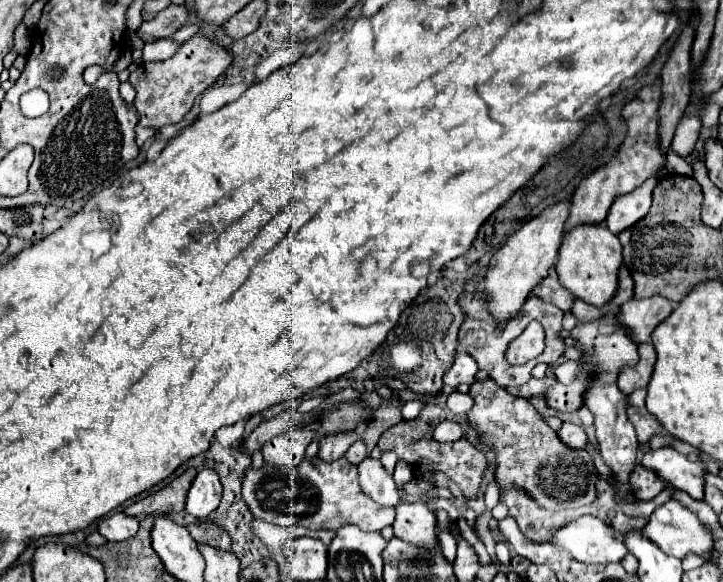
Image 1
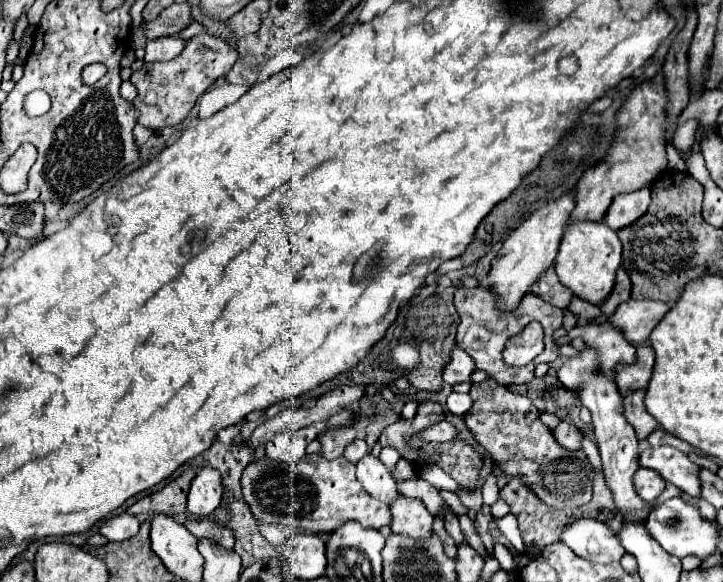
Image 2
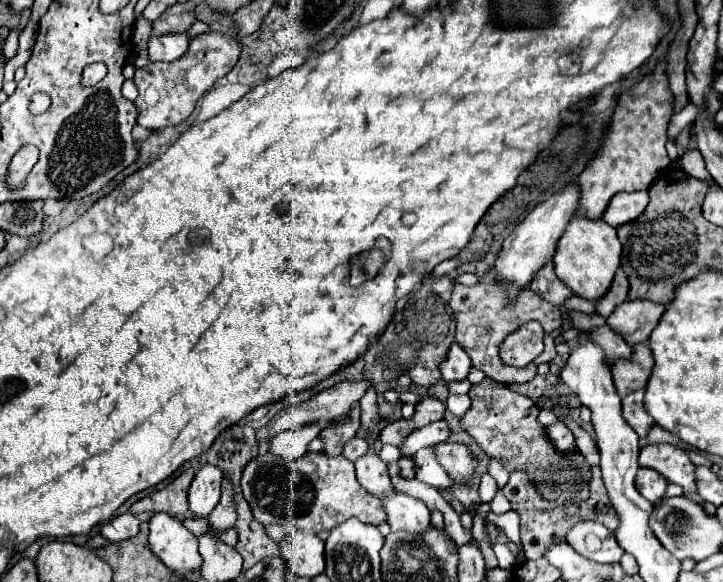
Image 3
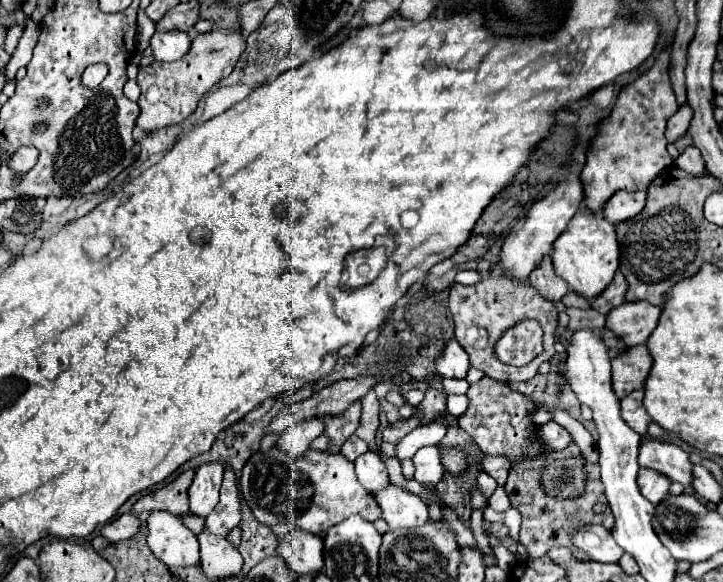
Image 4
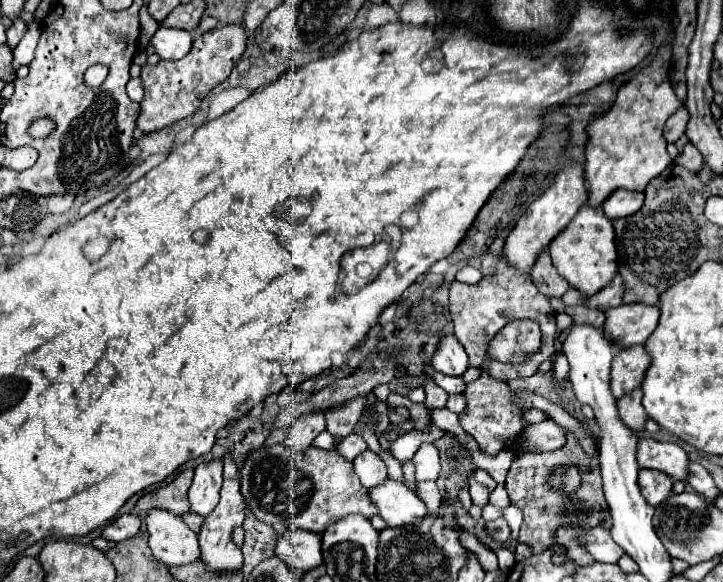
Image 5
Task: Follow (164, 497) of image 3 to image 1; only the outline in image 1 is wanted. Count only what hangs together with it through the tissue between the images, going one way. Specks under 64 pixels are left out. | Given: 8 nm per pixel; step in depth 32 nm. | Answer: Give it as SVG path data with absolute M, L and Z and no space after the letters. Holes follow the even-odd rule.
M188 468L184 474L174 478L168 486L162 490L134 502L128 506L124 512L130 516L140 516L140 514L174 514L182 512L186 506L186 494L196 476L196 468Z

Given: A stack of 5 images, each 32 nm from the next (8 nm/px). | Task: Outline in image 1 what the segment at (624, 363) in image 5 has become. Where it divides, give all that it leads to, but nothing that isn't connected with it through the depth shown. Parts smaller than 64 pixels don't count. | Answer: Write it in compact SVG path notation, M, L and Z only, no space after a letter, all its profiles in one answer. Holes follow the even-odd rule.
M650 342L640 344L638 346L638 354L640 360L636 366L624 366L618 374L618 388L628 396L630 392L638 390L638 388L646 388L654 370L654 362L656 362L656 352L654 346Z

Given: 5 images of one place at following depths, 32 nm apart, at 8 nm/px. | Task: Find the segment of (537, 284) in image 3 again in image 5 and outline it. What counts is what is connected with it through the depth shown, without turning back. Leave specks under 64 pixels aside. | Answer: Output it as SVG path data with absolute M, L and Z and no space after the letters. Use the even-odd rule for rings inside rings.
M540 252L540 256L536 258L532 270L532 280L534 284L540 288L540 292L544 296L562 296L568 290L568 282L556 272L550 256L546 252Z

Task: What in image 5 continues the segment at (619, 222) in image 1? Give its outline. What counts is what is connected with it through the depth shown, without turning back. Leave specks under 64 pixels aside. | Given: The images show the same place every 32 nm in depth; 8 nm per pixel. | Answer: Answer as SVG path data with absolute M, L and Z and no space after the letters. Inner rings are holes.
M620 188L620 190L614 190L602 202L602 210L610 220L614 220L620 216L630 216L632 212L638 212L642 202L644 202L644 192L632 192L632 190Z

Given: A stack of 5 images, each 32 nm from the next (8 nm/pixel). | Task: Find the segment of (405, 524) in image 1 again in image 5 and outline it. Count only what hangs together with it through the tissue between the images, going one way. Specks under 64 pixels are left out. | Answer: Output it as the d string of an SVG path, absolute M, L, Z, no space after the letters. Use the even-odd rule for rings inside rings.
M386 478L380 486L370 488L368 496L372 504L376 504L378 514L392 528L416 524L416 520L422 520L422 516L426 516L428 512L414 490L392 478Z

